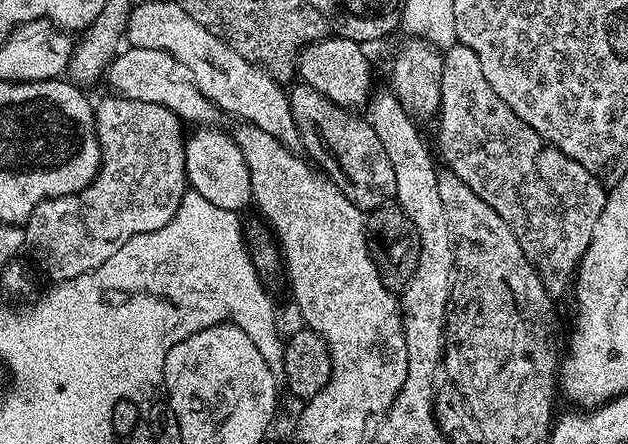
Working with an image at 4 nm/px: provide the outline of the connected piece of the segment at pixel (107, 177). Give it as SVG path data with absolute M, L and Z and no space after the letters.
M113 93L107 94L107 96L107 99L97 100L94 108L94 128L96 129L96 137L100 141L100 149L102 150L102 164L96 173L96 177L87 187L80 189L75 195L45 199L40 205L36 205L36 209L30 214L30 218L24 224L28 251L34 254L35 261L51 275L51 280L54 281L80 277L84 273L104 265L104 261L108 261L108 257L112 257L112 253L116 253L116 249L120 249L120 245L124 241L128 241L140 233L152 233L156 229L164 229L164 225L168 225L168 221L172 221L172 217L178 212L178 206L182 204L182 198L188 189L186 181L187 136L185 134L182 135L183 120L179 119L176 113L172 113L172 109L168 109L164 105L152 105L148 101L126 99L123 95Z

